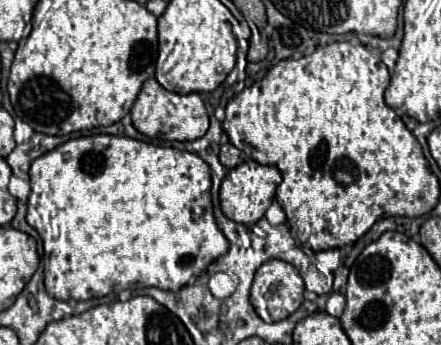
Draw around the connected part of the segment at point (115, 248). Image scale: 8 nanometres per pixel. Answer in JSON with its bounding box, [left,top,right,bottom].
[26,136,229,300]

